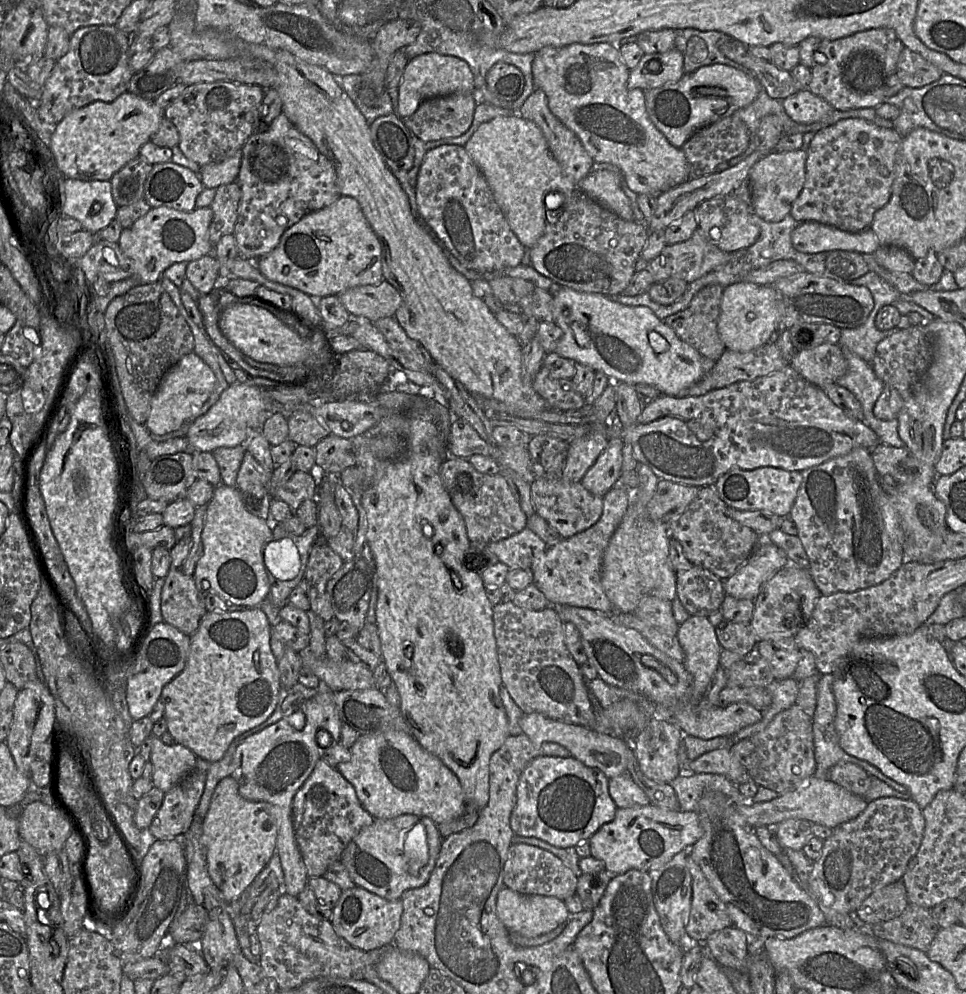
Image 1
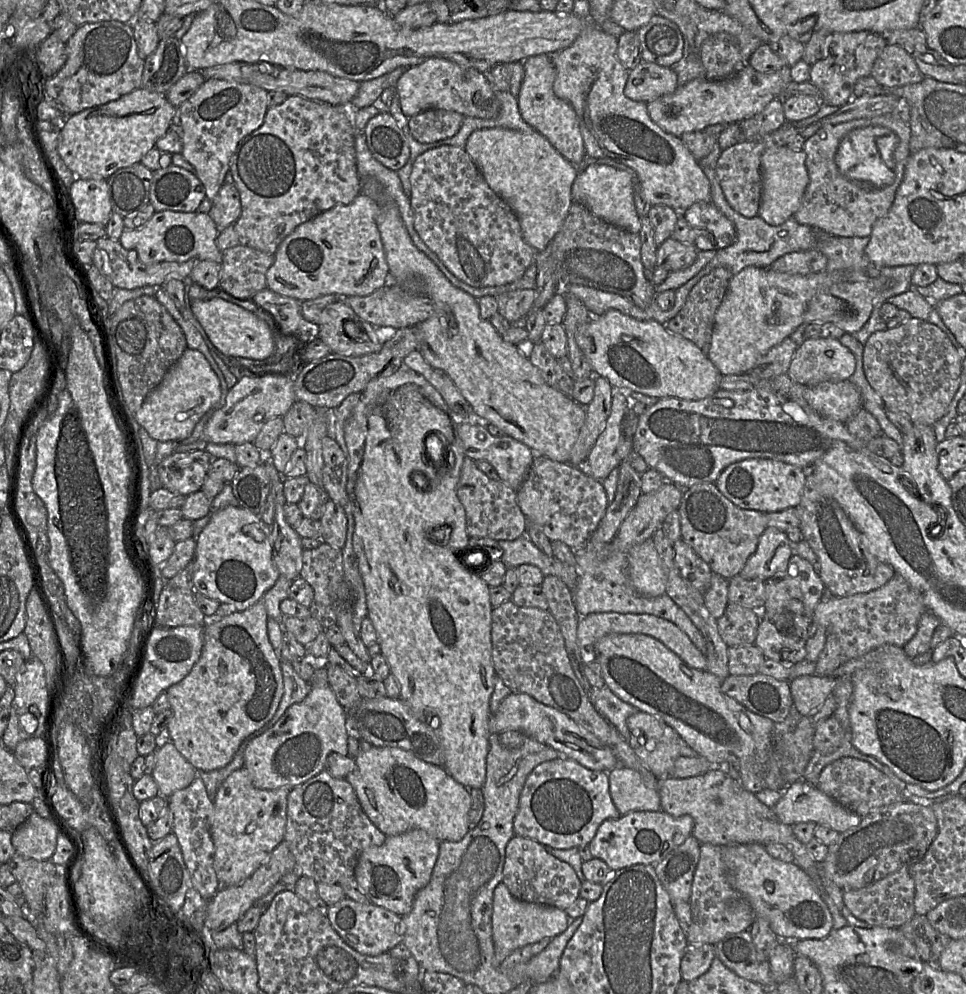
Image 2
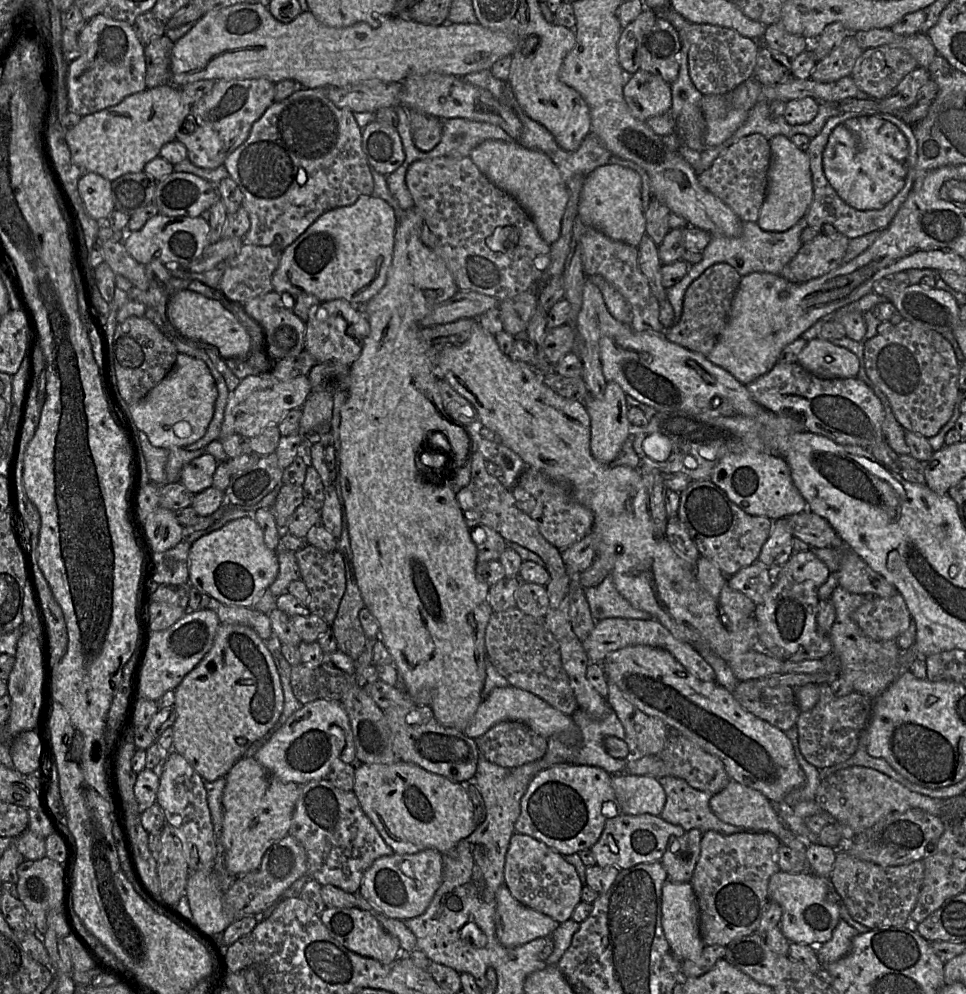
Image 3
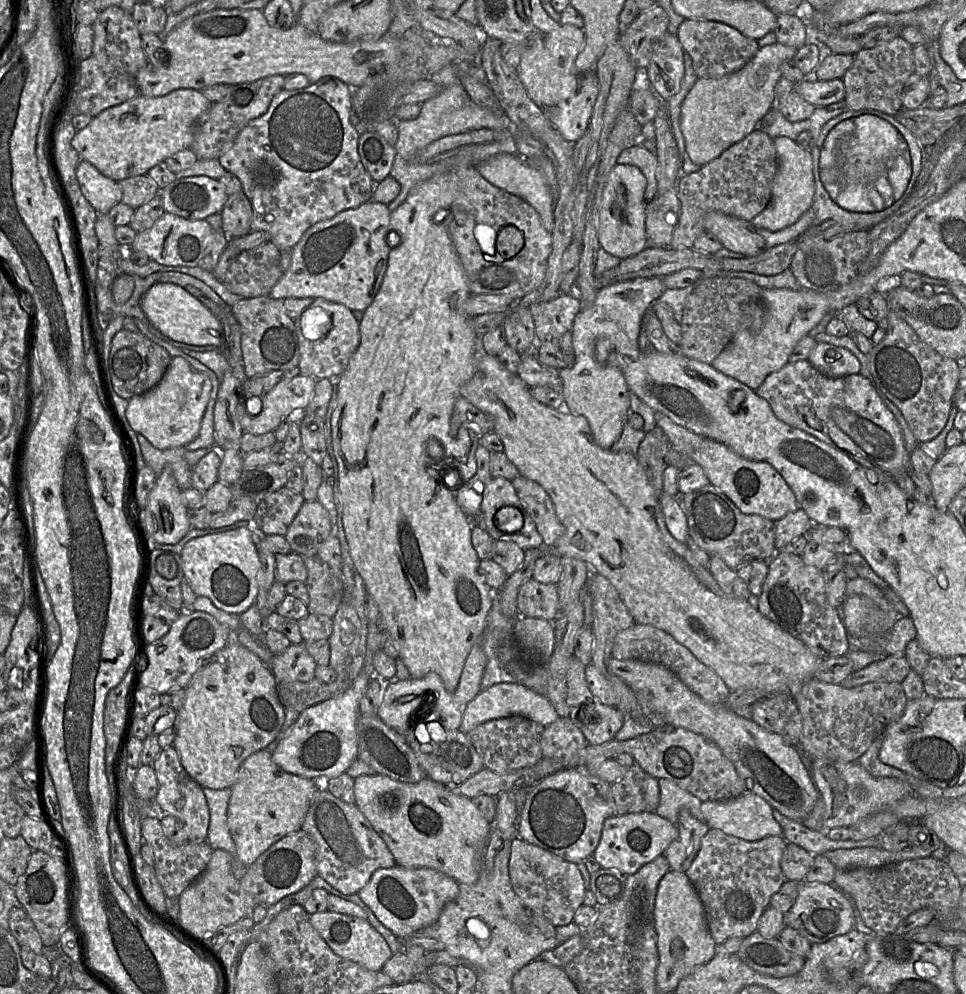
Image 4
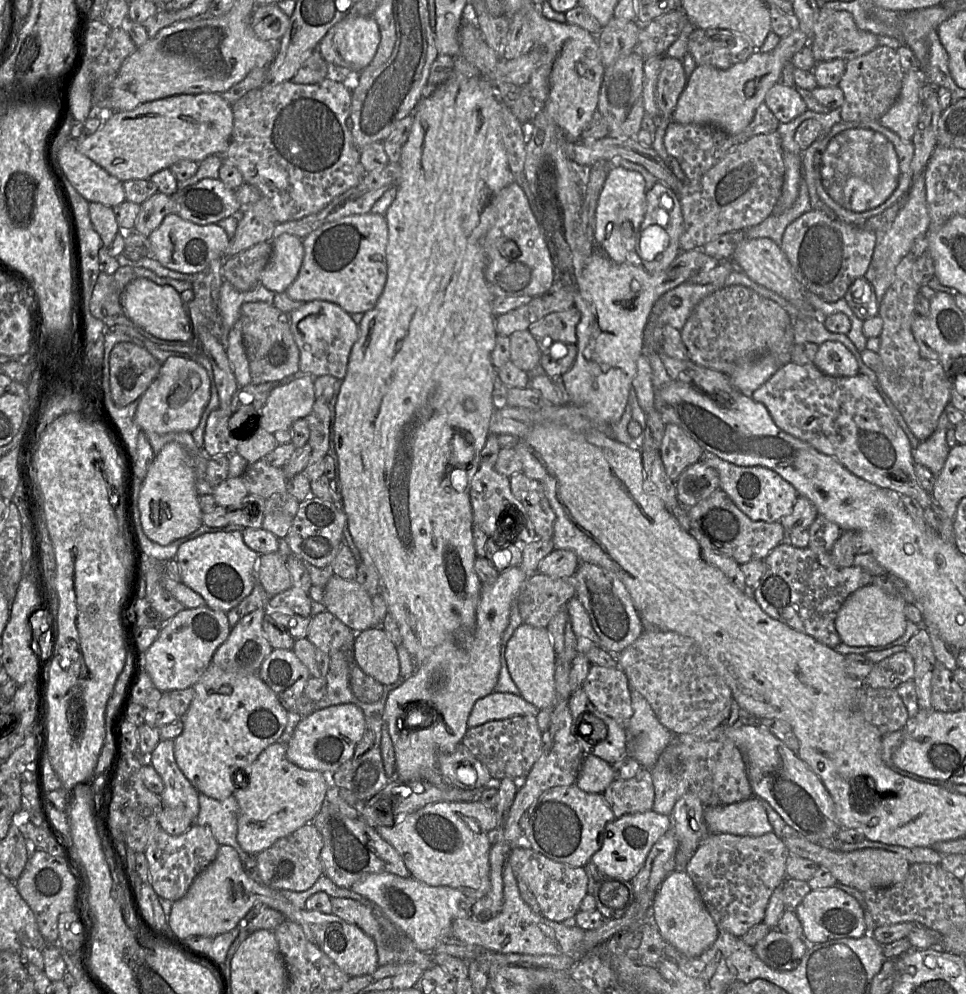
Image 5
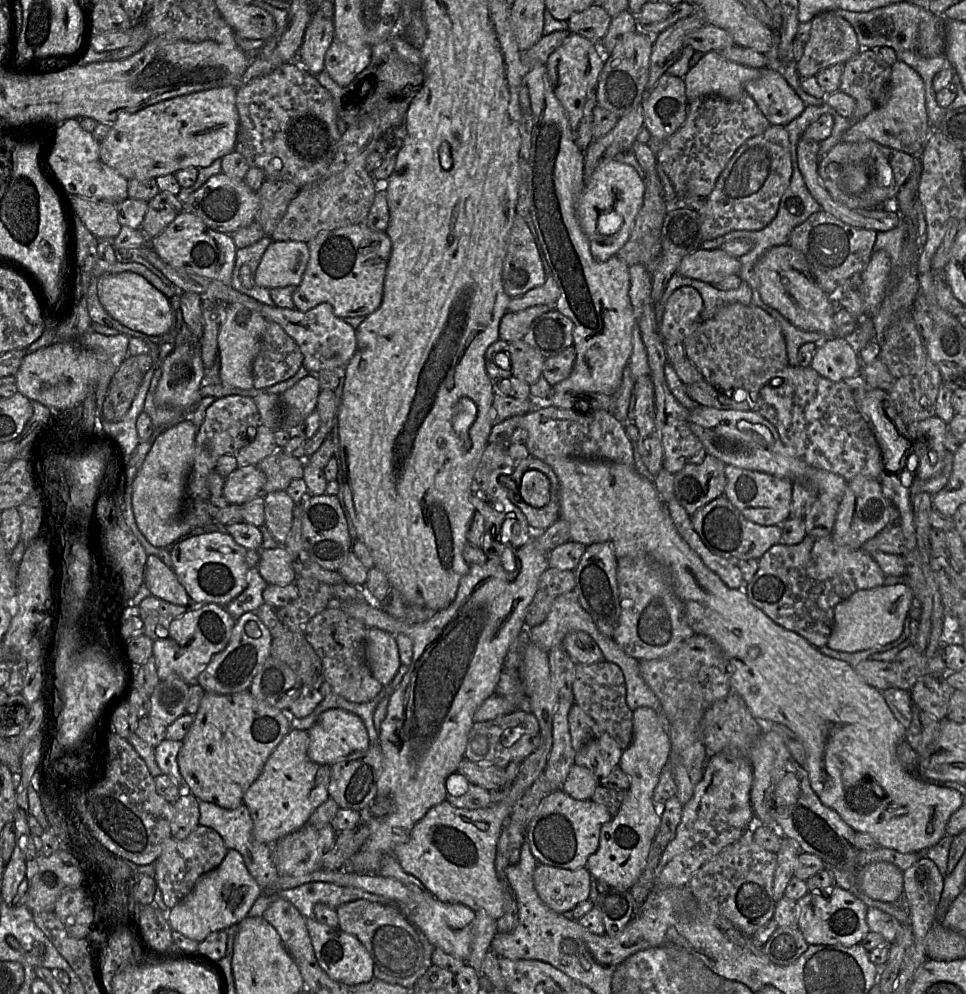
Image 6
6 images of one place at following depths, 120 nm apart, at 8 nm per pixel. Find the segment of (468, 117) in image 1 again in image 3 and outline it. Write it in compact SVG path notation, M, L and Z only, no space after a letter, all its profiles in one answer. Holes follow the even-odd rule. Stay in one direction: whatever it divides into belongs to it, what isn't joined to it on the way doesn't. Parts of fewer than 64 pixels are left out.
M413 109L408 114L414 144L422 151L432 150L441 140L442 119Z

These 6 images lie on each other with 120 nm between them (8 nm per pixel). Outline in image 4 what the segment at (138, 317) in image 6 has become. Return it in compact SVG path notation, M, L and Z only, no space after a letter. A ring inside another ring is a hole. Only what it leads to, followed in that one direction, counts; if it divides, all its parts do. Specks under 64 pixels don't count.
M156 283L141 300L141 308L148 321L164 336L188 345L214 345L226 349L223 327L210 310L183 287L170 283Z

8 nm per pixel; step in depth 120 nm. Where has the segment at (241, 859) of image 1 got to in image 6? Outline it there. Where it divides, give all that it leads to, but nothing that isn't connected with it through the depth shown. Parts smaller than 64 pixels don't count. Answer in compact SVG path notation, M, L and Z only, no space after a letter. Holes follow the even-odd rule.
M291 729L271 752L257 779L243 795L243 803L250 813L256 841L275 843L278 839L303 827L311 813L328 798L331 765L318 764L309 759L307 731Z

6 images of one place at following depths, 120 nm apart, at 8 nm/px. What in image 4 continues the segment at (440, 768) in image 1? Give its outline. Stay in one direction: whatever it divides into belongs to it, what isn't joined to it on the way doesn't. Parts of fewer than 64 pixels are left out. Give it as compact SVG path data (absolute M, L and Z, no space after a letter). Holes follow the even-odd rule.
M382 774L361 775L354 780L355 805L384 840L397 865L442 872L459 884L474 884L483 869L491 824L482 816L471 799L457 795L442 783L426 777L418 783L403 783Z

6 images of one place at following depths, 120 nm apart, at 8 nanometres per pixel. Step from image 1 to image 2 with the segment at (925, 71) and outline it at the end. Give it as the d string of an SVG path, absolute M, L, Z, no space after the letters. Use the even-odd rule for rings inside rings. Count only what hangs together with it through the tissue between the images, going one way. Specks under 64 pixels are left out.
M889 44L876 58L870 76L884 89L916 84L926 77L905 49Z

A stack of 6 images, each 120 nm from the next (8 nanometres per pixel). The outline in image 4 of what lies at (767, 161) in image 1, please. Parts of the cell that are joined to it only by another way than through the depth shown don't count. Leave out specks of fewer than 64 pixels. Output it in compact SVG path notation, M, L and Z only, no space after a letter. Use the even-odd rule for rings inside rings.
M785 136L774 138L773 143L778 156L778 171L773 180L771 200L767 207L751 221L751 224L755 228L776 232L794 224L812 207L815 183L810 151Z

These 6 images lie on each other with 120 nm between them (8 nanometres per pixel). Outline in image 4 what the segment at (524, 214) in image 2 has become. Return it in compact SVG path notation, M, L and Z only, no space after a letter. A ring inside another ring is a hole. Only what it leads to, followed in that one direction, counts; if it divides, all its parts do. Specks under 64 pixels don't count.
M507 153L497 154L477 164L478 173L491 185L513 194L529 203L539 214L544 228L554 229L554 207L550 188L543 174L529 165L521 156Z

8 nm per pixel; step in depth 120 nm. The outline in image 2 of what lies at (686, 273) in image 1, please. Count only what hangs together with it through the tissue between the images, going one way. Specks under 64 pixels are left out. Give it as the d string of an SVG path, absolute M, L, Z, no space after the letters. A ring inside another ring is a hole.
M670 237L657 250L656 266L673 273L694 263L698 249L695 244L684 244Z

